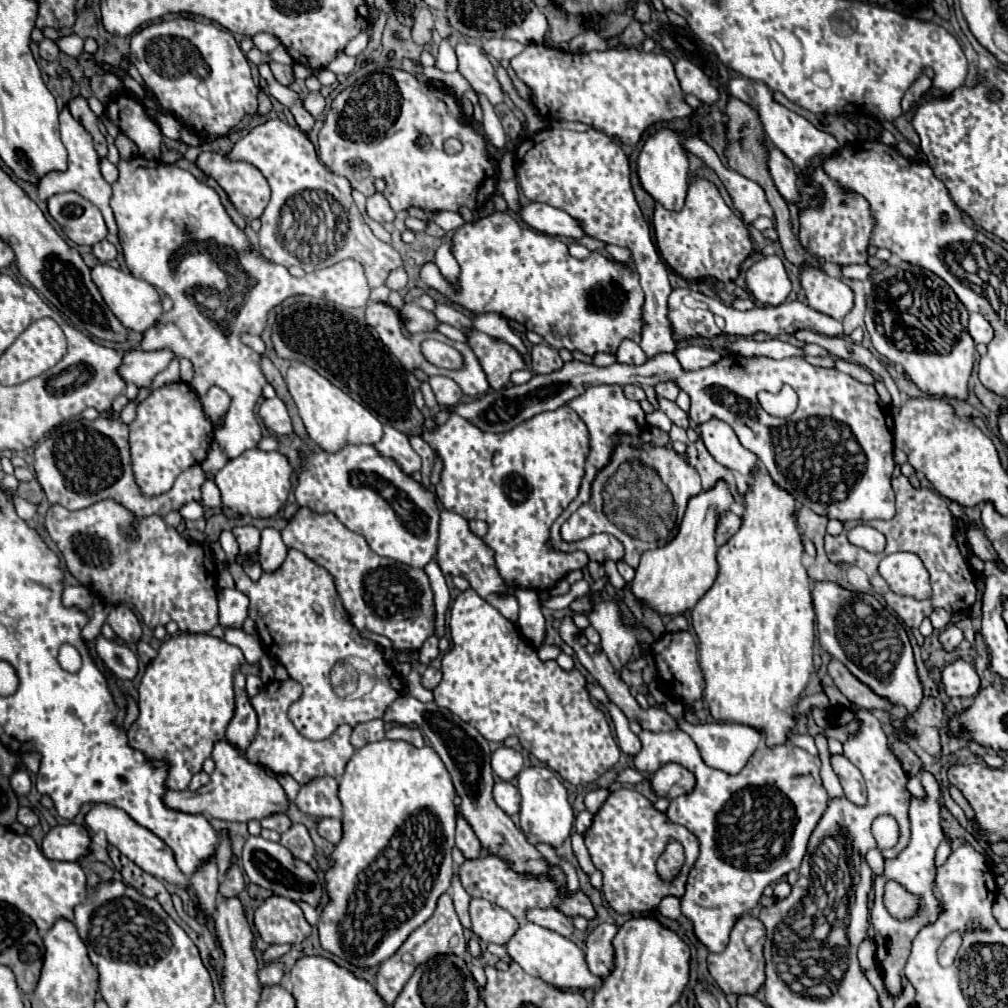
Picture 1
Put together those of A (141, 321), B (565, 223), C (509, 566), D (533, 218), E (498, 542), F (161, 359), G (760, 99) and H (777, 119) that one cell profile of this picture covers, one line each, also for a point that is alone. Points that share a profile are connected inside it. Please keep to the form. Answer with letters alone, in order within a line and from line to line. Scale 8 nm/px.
A
B D
C E
F
G H

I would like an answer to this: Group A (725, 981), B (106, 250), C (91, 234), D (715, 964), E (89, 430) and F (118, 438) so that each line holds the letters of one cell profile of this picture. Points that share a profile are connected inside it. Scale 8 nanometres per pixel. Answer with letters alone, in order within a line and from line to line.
A D
B
C
E F

